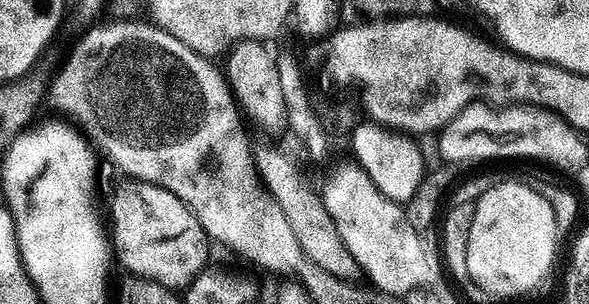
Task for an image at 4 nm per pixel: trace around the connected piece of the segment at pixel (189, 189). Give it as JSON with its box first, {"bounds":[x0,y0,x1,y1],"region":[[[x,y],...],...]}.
{"bounds":[47,21,305,277],"region":[[[112,21],[108,23],[102,23],[98,27],[97,25],[92,25],[87,28],[79,36],[80,39],[76,43],[76,48],[73,49],[72,52],[68,55],[68,60],[64,63],[64,68],[61,69],[60,72],[55,72],[55,75],[51,78],[50,86],[47,90],[47,98],[51,101],[54,106],[57,107],[58,110],[61,111],[61,116],[67,117],[69,120],[75,121],[79,128],[87,135],[87,138],[91,140],[93,144],[99,149],[99,152],[103,155],[108,155],[109,159],[122,171],[125,171],[126,174],[129,175],[132,181],[139,181],[142,183],[149,183],[152,186],[160,186],[162,189],[169,190],[170,193],[174,193],[175,197],[178,197],[178,200],[182,201],[189,207],[190,213],[197,218],[198,224],[202,225],[202,229],[205,230],[205,233],[211,239],[213,244],[218,245],[221,243],[224,247],[229,247],[230,250],[233,251],[236,255],[241,255],[244,259],[249,259],[252,263],[257,263],[260,267],[265,267],[268,271],[277,271],[280,274],[280,277],[289,276],[292,272],[292,267],[304,267],[304,263],[300,263],[303,257],[305,257],[303,253],[303,249],[299,247],[299,243],[296,237],[294,237],[294,233],[291,232],[290,224],[286,221],[286,216],[282,213],[282,208],[279,205],[278,201],[274,199],[271,193],[267,190],[264,186],[263,181],[260,179],[260,173],[255,165],[255,157],[253,155],[254,147],[253,144],[248,144],[248,135],[244,132],[244,123],[245,120],[242,118],[242,112],[237,104],[235,95],[232,94],[231,87],[228,86],[228,81],[223,70],[220,71],[218,68],[215,67],[217,65],[211,58],[204,58],[200,56],[198,53],[194,51],[194,49],[188,48],[186,45],[182,43],[182,41],[178,41],[177,37],[172,37],[170,33],[164,32],[160,27],[153,26],[151,22],[144,21],[144,23],[134,23],[135,21]]]}

